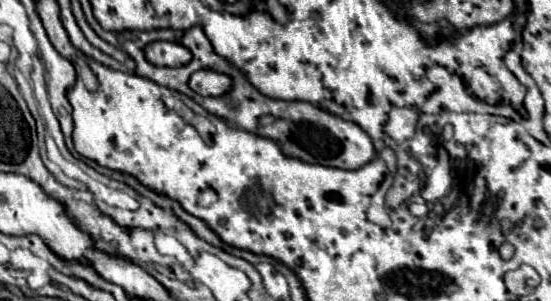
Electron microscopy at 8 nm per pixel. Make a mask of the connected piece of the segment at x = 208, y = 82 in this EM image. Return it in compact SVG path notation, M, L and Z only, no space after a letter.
M199 70L189 80L191 88L201 96L223 96L233 88L233 80L227 74L215 70Z

